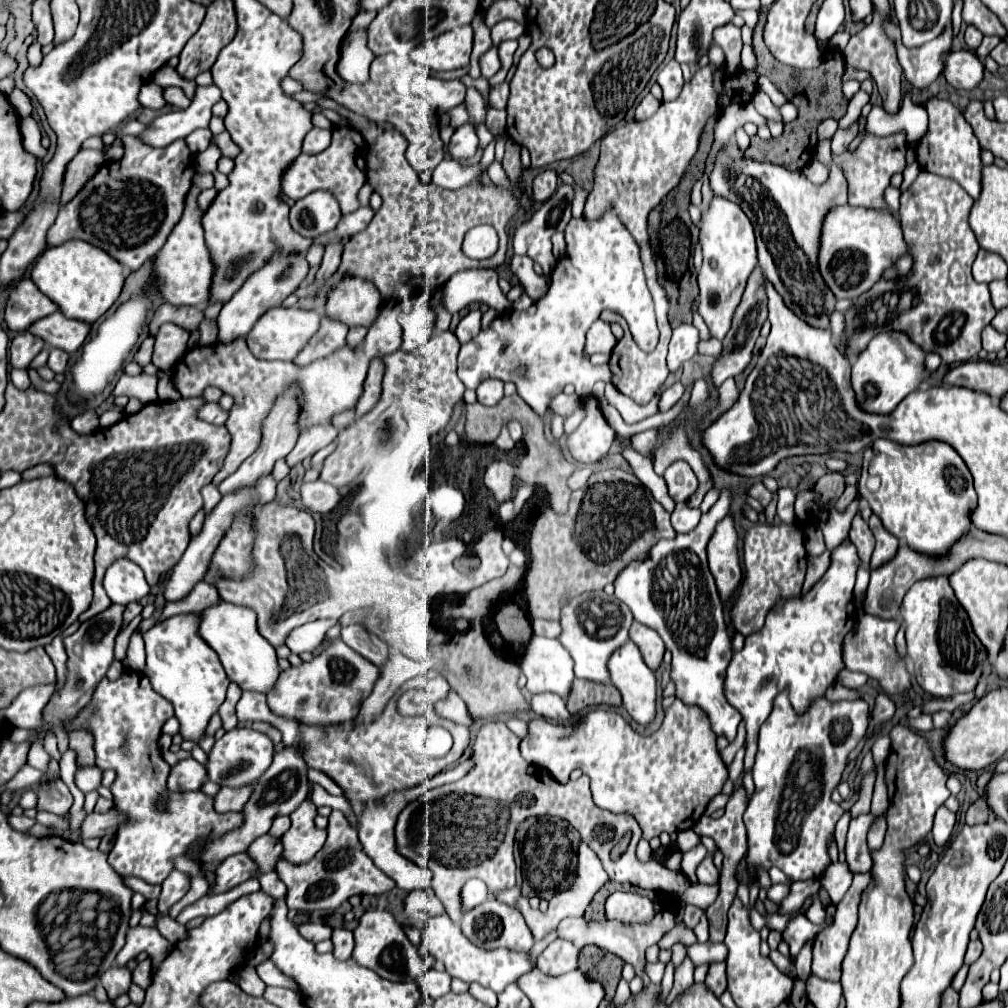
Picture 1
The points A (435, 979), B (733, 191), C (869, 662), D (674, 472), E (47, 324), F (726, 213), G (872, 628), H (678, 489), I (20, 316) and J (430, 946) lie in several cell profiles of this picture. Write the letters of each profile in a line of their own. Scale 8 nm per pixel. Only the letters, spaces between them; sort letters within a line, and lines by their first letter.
A
B
C G
D H
E
F
I
J

